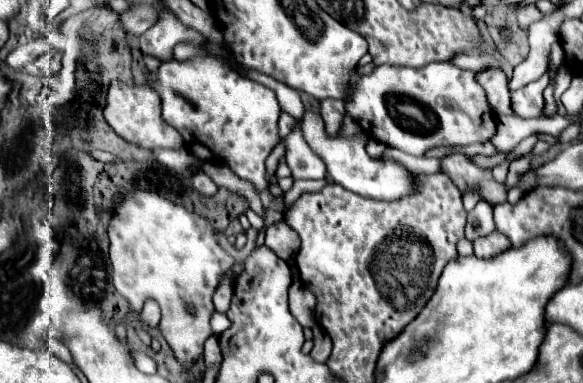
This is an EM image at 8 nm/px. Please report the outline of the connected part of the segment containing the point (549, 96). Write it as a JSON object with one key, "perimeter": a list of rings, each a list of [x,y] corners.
{"perimeter":[[[552,68],[552,72],[550,72],[550,84],[548,84],[548,88],[544,90],[544,110],[542,110],[542,114],[544,116],[554,116],[554,114],[558,114],[558,100],[554,98],[554,76],[556,76],[556,68]]]}

